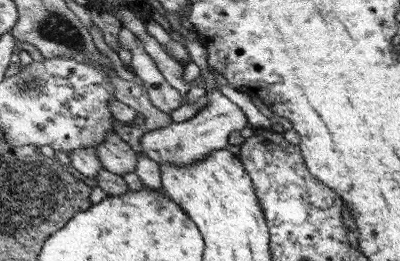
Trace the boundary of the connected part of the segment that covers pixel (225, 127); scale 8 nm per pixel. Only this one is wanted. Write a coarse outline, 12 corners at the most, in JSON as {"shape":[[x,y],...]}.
{"shape":[[177,33],[207,82],[208,103],[187,121],[146,130],[156,163],[200,163],[250,122],[218,89],[200,40]]}

